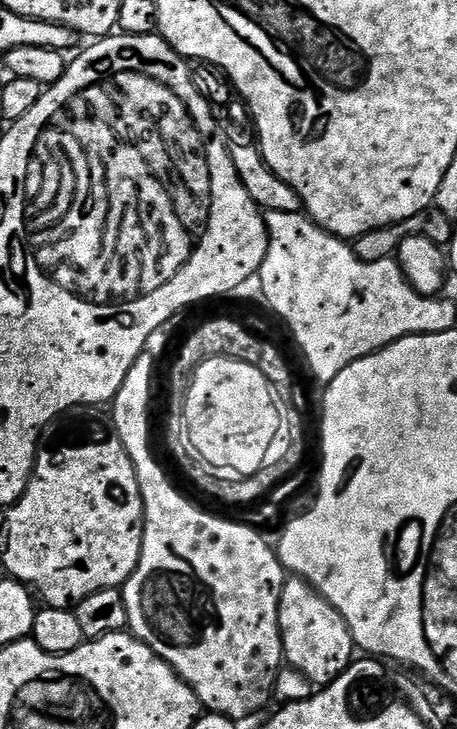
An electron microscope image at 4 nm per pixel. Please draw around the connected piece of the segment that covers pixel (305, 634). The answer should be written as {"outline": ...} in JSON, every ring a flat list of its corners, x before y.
{"outline":[[299,578,285,579,278,622,282,634,285,661,297,668,305,678,316,686,334,683,351,666,354,659,352,635,338,610,322,598,311,584]]}

